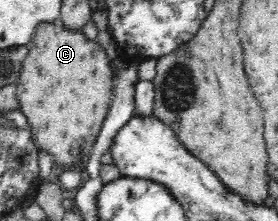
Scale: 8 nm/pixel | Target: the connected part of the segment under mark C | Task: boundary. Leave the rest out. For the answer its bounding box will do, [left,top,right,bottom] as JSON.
[16,19,114,167]

